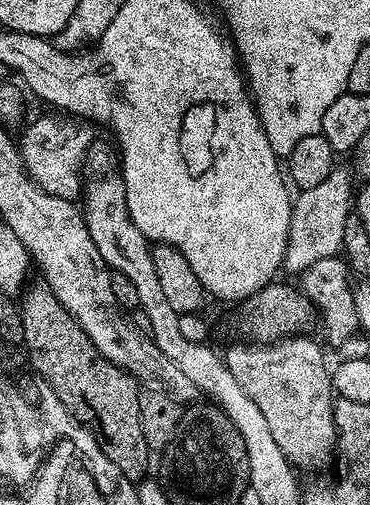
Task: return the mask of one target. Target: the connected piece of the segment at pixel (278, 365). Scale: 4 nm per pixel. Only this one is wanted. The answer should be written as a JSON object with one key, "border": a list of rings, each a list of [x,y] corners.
{"border":[[[294,336],[282,338],[279,342],[268,344],[241,344],[233,346],[229,351],[224,351],[225,366],[231,368],[231,376],[239,380],[243,392],[255,400],[259,412],[271,427],[271,437],[279,448],[283,448],[283,456],[289,461],[290,466],[325,466],[335,458],[337,445],[337,425],[333,419],[335,405],[335,391],[330,367],[325,367],[325,354],[321,351],[320,341],[312,342],[309,336]]]}

